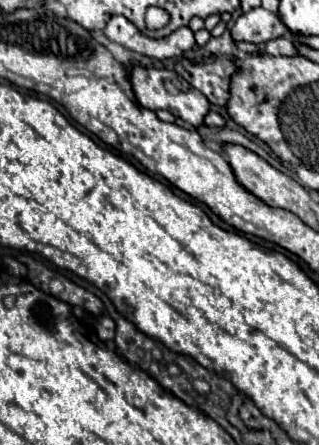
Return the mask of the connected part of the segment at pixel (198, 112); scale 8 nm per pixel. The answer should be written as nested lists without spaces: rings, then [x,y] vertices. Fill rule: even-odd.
[[[132,65],[128,67],[128,79],[132,83],[132,91],[138,99],[138,103],[150,111],[158,111],[158,109],[166,109],[172,115],[192,123],[194,127],[202,125],[204,115],[208,113],[208,99],[198,93],[198,89],[194,89],[186,79],[182,79],[176,71],[168,71],[168,69],[146,69],[140,65]]]

